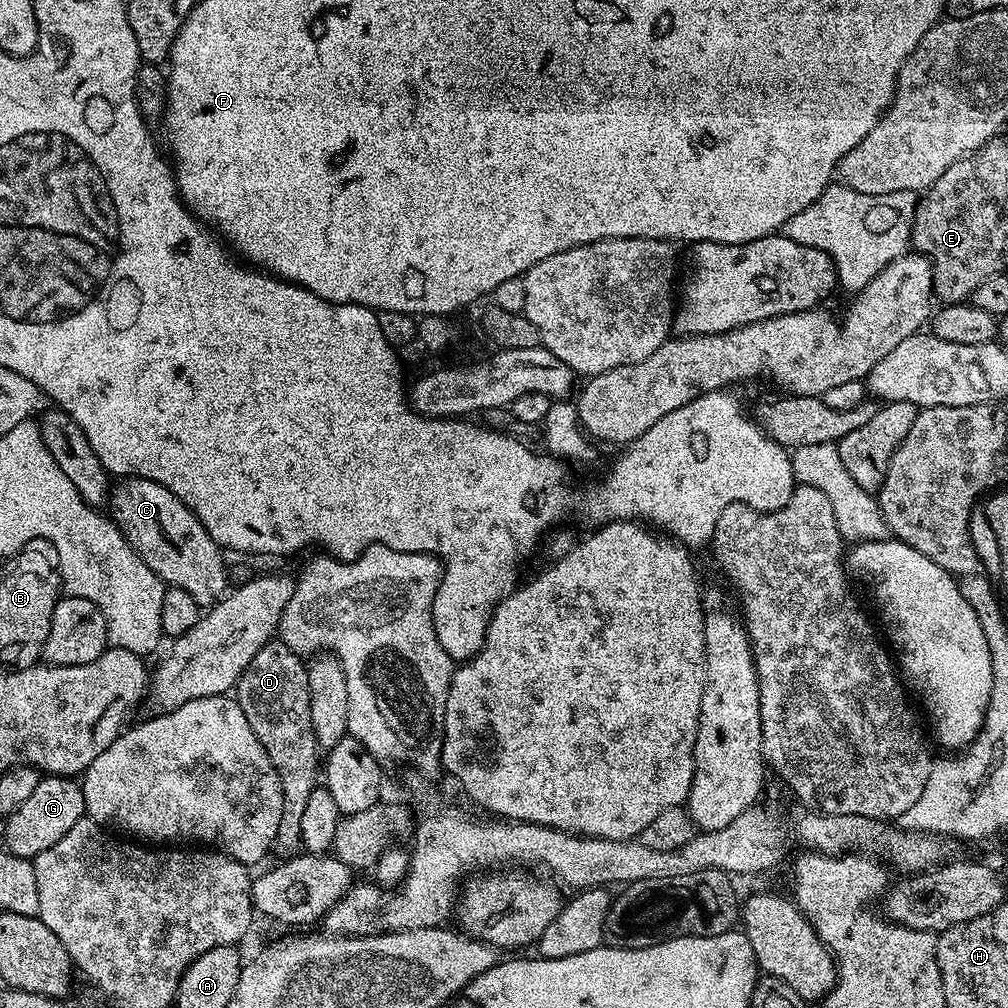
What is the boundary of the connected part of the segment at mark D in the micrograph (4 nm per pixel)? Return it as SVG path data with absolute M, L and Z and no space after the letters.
M270 642L254 654L254 662L246 666L240 676L240 681L234 689L234 697L238 703L239 711L246 714L246 722L250 722L250 730L262 742L274 770L278 774L278 782L282 786L282 819L278 821L278 834L274 852L277 857L288 858L301 847L302 813L306 806L306 798L318 787L318 749L314 730L310 722L310 690L308 689L308 670L305 661L297 652L290 650L290 646L279 642Z

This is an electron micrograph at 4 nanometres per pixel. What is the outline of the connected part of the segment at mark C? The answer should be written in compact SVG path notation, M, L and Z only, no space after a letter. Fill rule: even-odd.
M128 478L117 484L120 485L117 488L115 485L110 492L110 519L120 529L128 545L142 558L142 562L146 562L146 566L154 570L157 578L167 587L186 590L186 594L190 594L196 604L211 606L221 599L229 587L228 572L224 569L225 553L214 542L214 538L210 538L206 526L202 526L199 518L174 493L158 482Z

